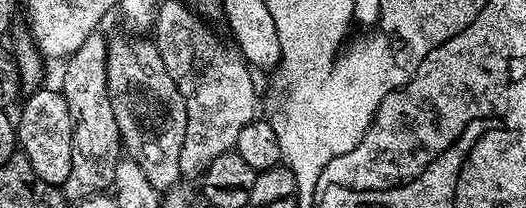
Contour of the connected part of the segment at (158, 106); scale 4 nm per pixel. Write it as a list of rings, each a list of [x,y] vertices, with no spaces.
[[[144,35],[112,37],[108,42],[108,58],[106,59],[106,79],[110,107],[114,107],[114,119],[118,122],[118,131],[123,148],[128,149],[131,156],[146,171],[146,179],[154,188],[161,191],[175,189],[181,184],[182,143],[186,139],[186,103],[178,91],[178,83],[166,71],[166,63],[162,63],[162,55],[158,51],[155,40]]]

